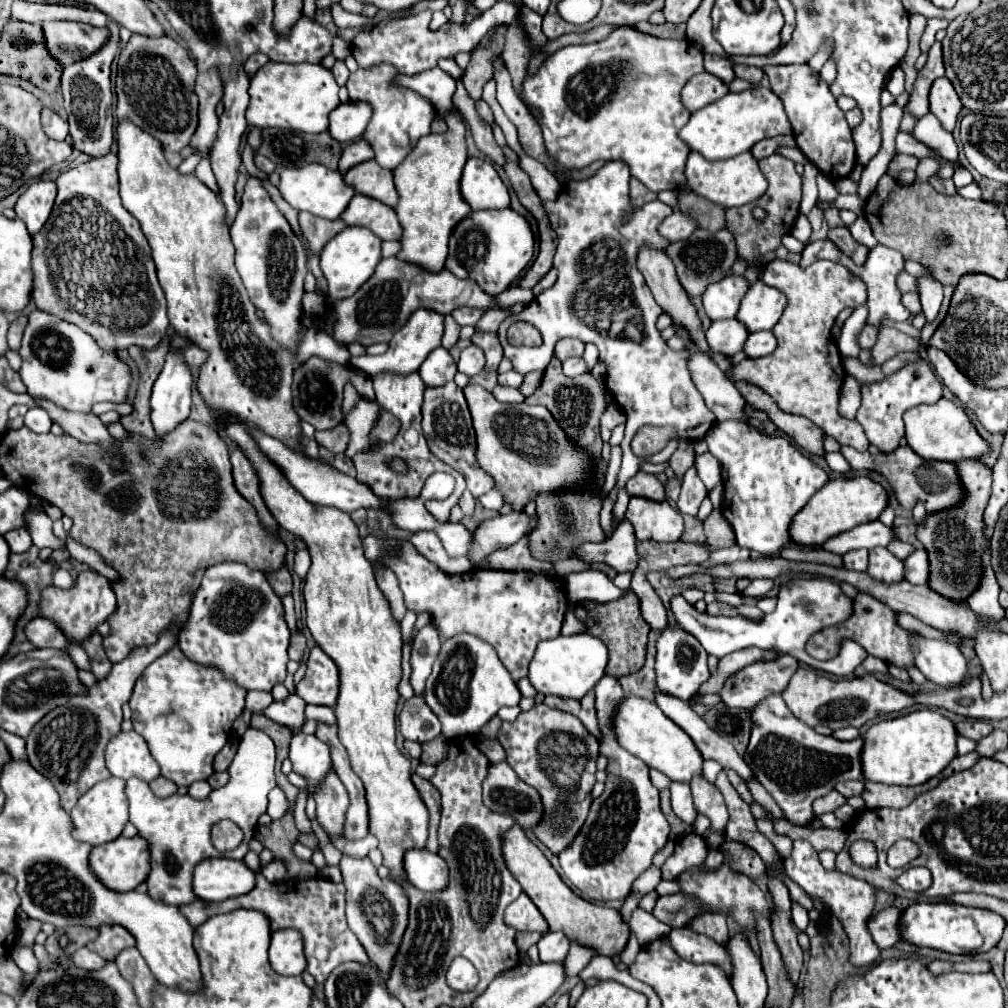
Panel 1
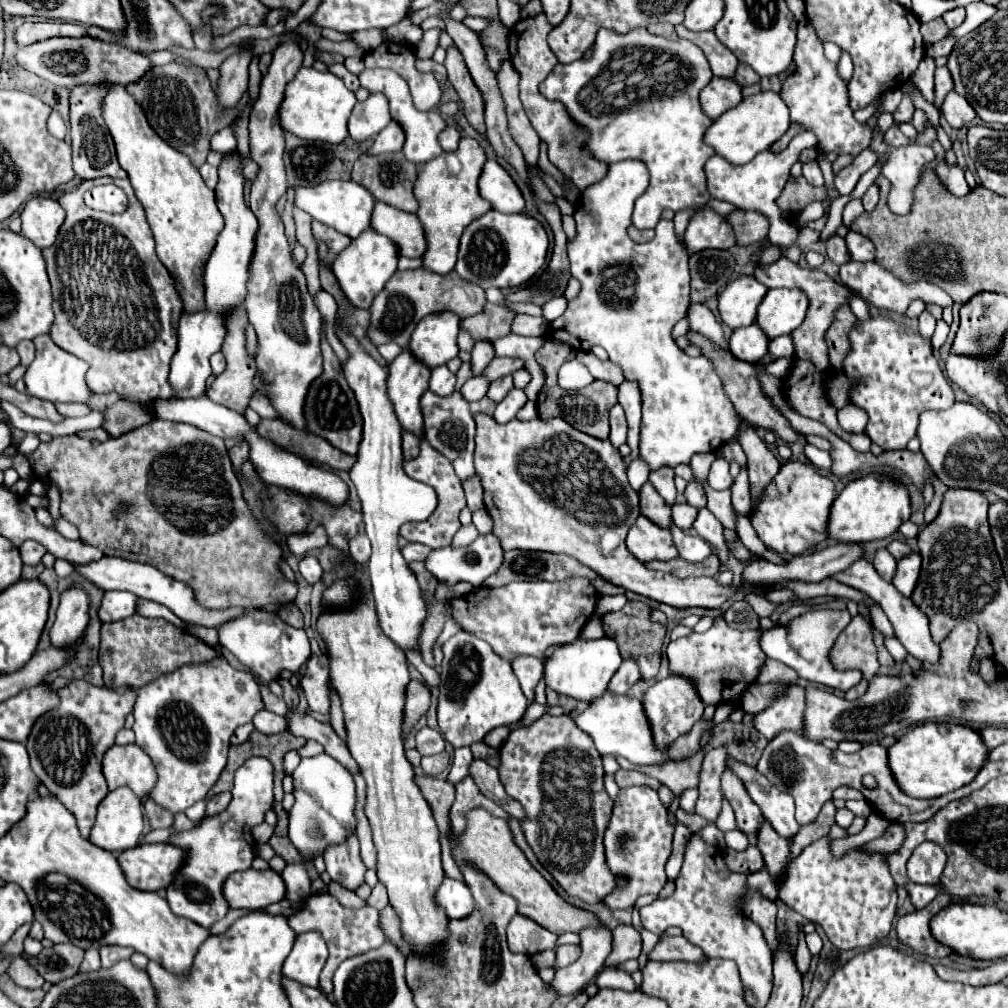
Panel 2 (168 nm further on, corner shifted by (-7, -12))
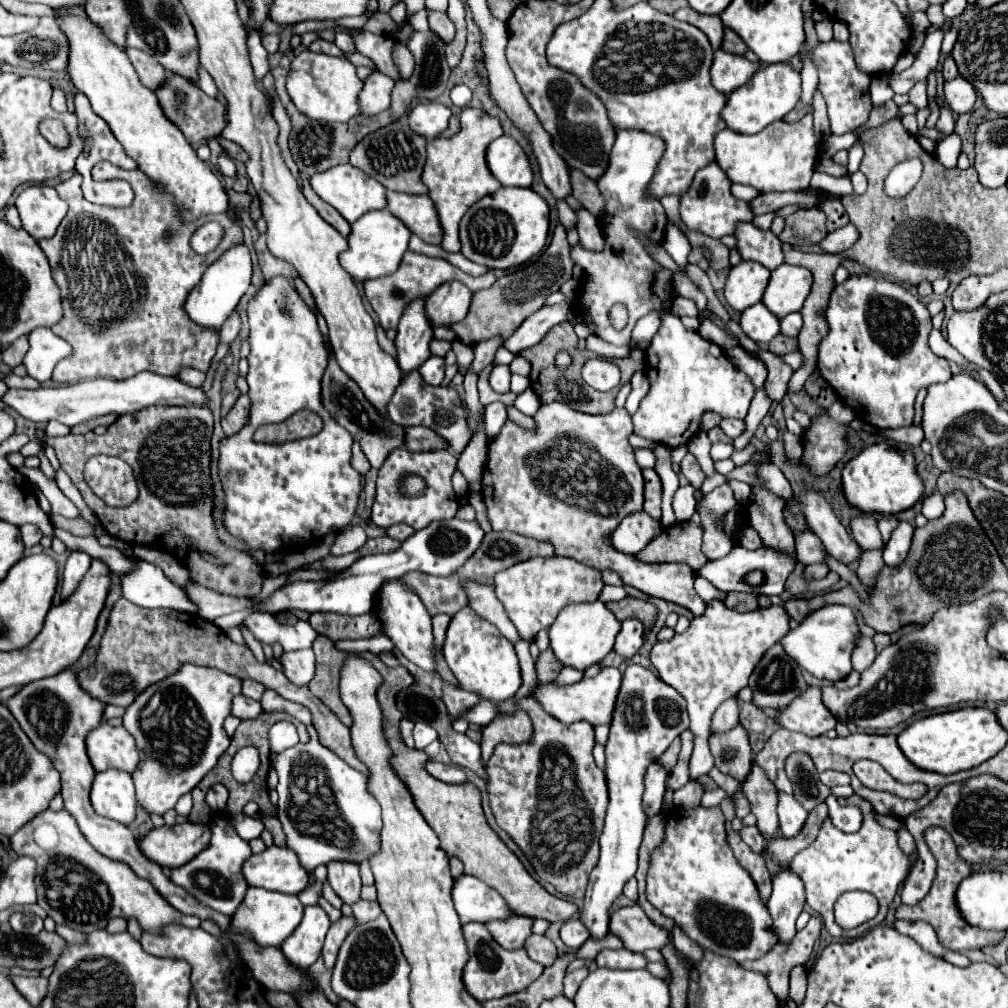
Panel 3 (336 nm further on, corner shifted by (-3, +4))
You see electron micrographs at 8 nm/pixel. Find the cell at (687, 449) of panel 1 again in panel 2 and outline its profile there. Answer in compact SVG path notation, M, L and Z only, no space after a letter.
M689 482L685 488L685 500L687 504L695 506L695 508L703 508L707 504L707 496L703 492L703 488L697 482Z

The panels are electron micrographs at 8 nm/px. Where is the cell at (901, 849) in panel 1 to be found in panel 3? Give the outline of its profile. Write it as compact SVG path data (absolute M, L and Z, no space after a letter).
M929 828L925 832L925 842L927 846L931 848L935 860L937 860L937 878L933 882L933 888L931 892L915 906L905 906L901 904L897 910L895 910L895 918L901 918L901 920L923 920L923 922L929 922L935 932L939 934L939 940L945 948L951 948L951 950L957 950L957 952L965 952L965 950L977 950L977 948L983 948L983 946L995 946L999 944L1003 938L1005 938L1005 932L989 932L989 930L983 930L983 928L977 928L977 926L969 926L969 922L965 922L965 918L961 916L959 908L957 908L957 902L955 902L955 892L957 892L957 886L961 884L963 878L967 878L973 870L971 870L971 864L961 860L957 848L955 848L955 842L953 838L943 830L943 828Z

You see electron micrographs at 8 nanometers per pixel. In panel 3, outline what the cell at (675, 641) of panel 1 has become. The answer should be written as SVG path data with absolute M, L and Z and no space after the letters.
M627 666L621 680L621 692L617 696L613 724L609 726L609 738L605 744L605 780L609 788L609 806L605 816L605 828L601 832L601 858L589 876L585 894L585 906L581 920L589 928L591 938L603 938L609 932L609 906L621 894L625 882L635 876L637 850L643 838L647 822L641 798L645 792L643 776L647 766L657 762L667 746L689 726L685 712L685 700L677 690L669 688L659 676L643 666Z

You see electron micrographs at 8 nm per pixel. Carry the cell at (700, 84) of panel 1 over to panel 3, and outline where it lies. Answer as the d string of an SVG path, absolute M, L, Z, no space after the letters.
M723 50L715 52L711 66L711 80L719 92L731 94L739 86L751 80L751 76L761 68L761 64L749 62L745 56L733 56Z

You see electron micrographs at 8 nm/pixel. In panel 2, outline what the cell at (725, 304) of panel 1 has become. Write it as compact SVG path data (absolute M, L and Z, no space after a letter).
M741 276L727 284L719 294L719 314L729 328L741 328L755 322L757 306L767 294L767 288L753 276Z

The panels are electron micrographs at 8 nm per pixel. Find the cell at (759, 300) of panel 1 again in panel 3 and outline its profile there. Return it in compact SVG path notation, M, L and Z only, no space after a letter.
M781 264L777 270L771 272L763 304L777 318L785 318L787 314L803 308L803 302L811 292L811 284L813 274L805 266Z

